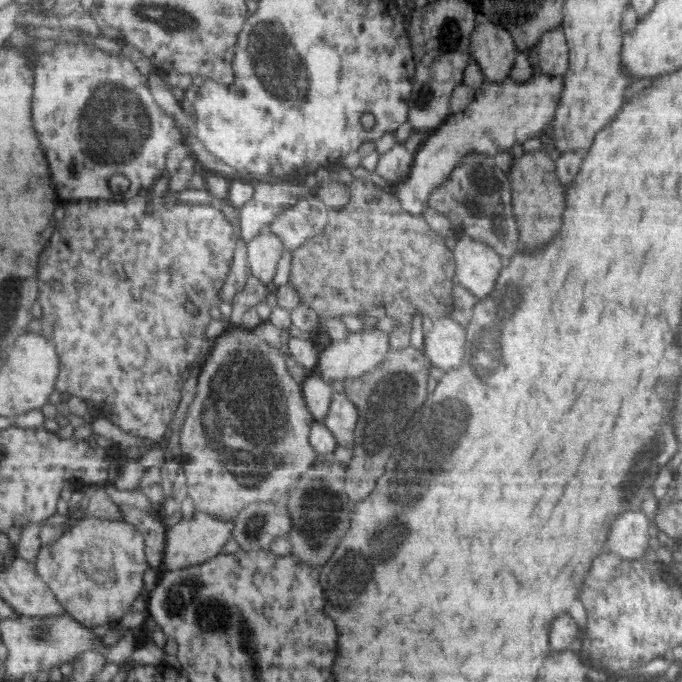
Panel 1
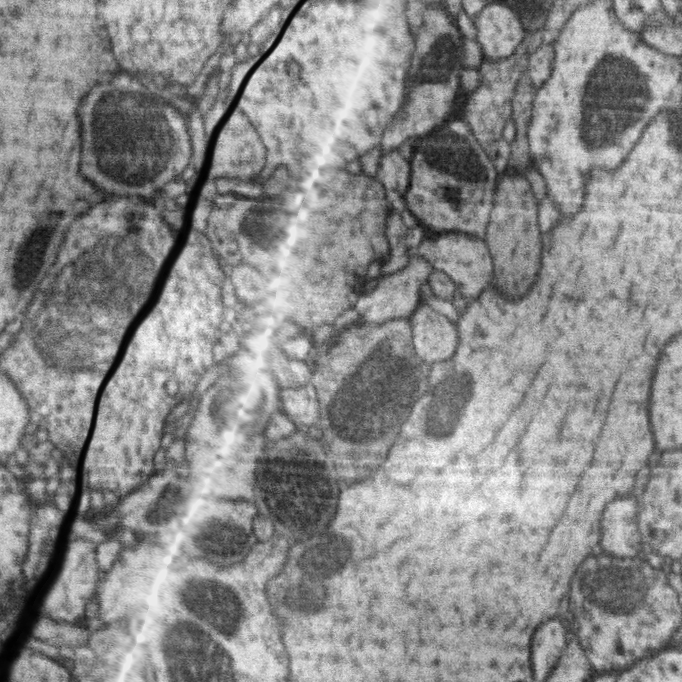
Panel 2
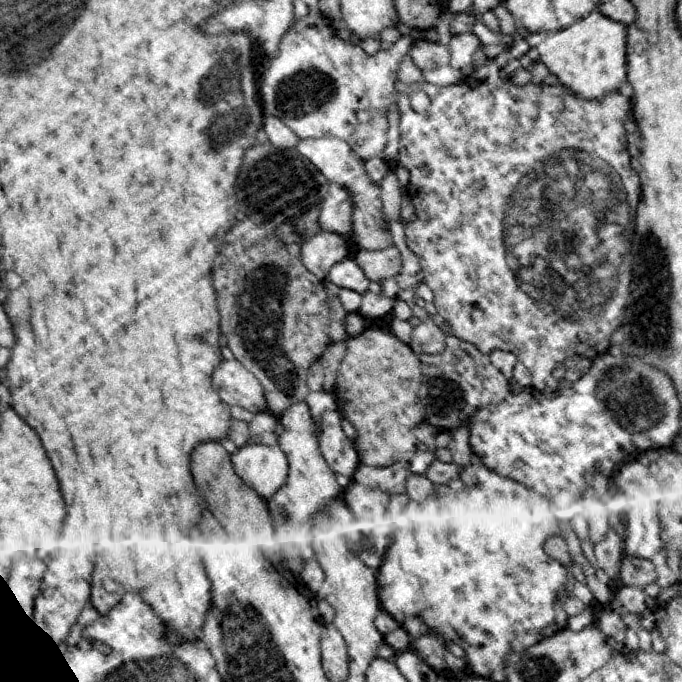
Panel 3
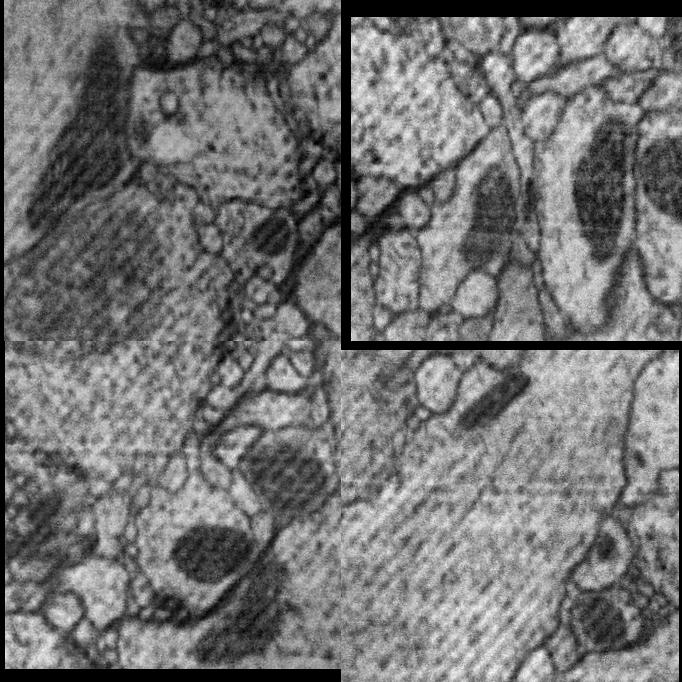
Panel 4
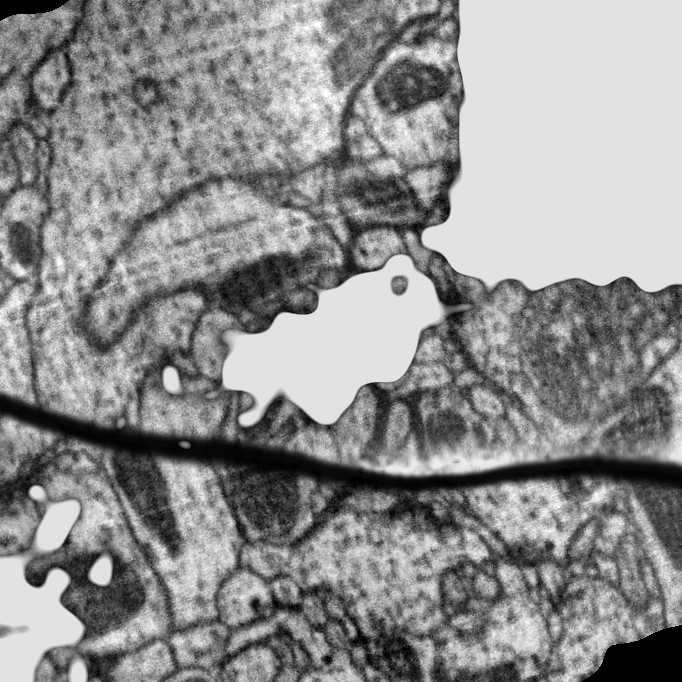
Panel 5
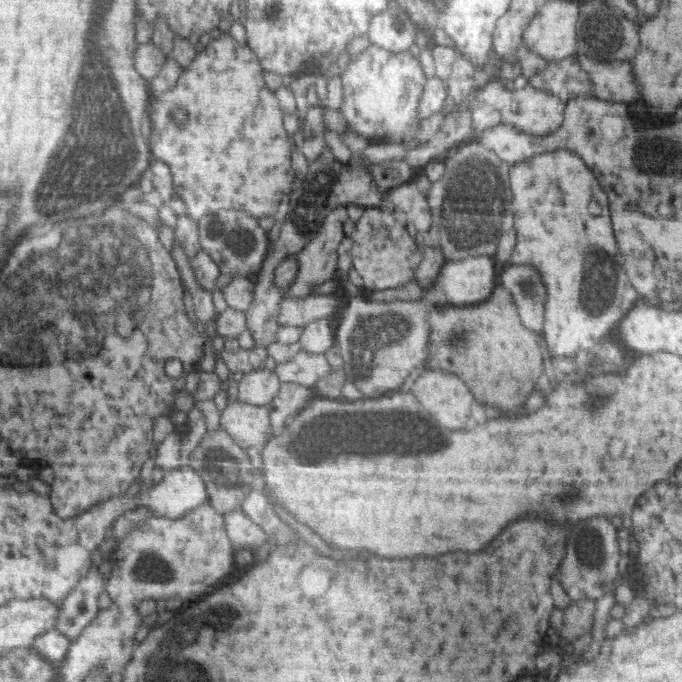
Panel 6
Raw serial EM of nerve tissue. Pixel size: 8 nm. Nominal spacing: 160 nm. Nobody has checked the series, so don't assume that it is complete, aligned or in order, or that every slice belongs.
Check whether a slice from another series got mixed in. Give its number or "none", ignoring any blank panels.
none

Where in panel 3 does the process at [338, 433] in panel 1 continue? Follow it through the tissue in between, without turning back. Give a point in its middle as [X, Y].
[318, 254]

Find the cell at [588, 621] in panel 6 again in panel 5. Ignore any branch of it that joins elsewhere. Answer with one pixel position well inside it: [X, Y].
[23, 143]

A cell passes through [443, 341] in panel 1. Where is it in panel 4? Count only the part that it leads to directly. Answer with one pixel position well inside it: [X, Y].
[438, 379]

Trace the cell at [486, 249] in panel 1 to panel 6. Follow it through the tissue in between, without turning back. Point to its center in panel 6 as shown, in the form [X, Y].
[466, 282]

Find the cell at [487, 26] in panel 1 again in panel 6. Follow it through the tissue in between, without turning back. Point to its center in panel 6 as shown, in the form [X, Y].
[552, 34]

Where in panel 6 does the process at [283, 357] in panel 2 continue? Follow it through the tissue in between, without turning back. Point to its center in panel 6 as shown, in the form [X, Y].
[260, 388]

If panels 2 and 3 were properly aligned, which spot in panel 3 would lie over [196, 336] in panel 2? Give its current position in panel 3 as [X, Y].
[440, 274]

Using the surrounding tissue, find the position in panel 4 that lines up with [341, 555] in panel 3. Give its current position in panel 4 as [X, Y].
[483, 187]

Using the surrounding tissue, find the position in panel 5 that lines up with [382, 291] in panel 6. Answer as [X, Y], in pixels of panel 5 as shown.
[304, 428]

